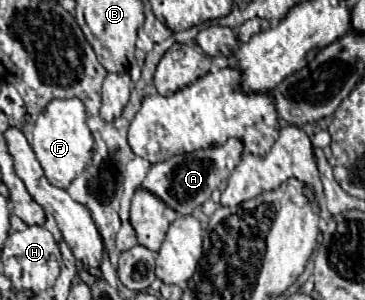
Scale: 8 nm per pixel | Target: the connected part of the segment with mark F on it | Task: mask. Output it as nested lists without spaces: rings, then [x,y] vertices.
[[[79,98],[51,100],[35,120],[31,146],[39,164],[45,170],[47,180],[57,188],[67,188],[73,178],[83,172],[93,150],[93,136],[87,128],[87,112],[83,102]]]

